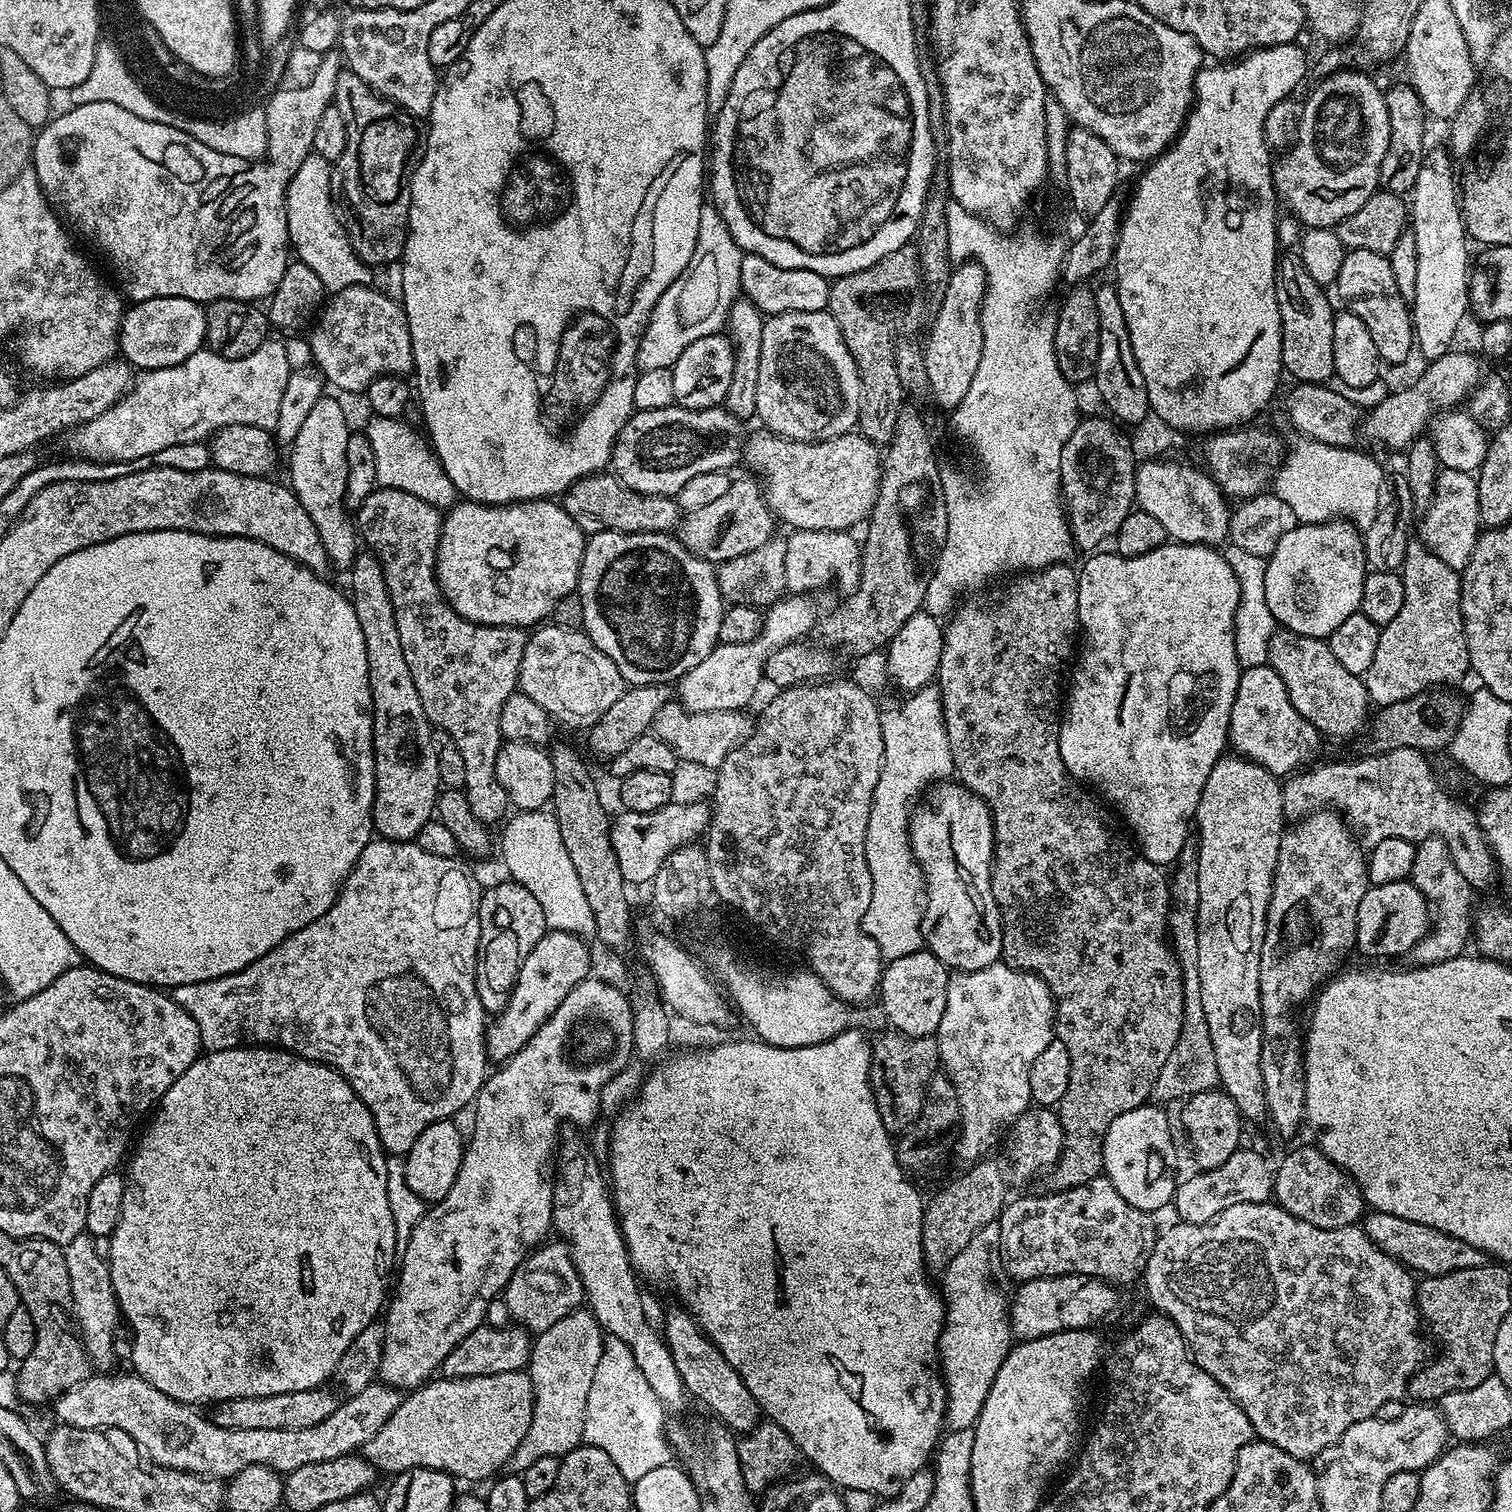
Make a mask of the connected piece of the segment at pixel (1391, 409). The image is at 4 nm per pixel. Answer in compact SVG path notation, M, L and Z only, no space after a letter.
M1450 350L1441 360L1431 361L1427 365L1428 369L1409 388L1382 397L1369 412L1363 413L1359 435L1364 435L1370 443L1381 444L1384 448L1407 449L1408 445L1425 435L1429 421L1437 413L1463 405L1482 382L1481 357L1475 354Z

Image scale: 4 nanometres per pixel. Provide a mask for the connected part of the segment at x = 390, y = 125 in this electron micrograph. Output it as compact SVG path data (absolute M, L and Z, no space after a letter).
M407 114L374 118L374 122L362 126L357 143L358 174L366 198L386 206L394 206L394 202L407 205L412 179L424 157L427 141L425 125L417 117Z

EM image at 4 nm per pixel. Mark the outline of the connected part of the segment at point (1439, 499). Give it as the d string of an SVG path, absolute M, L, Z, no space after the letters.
M1441 467L1436 476L1436 489L1430 506L1418 520L1419 539L1424 541L1430 551L1438 554L1438 558L1442 558L1446 566L1461 573L1464 571L1466 562L1470 562L1470 554L1474 554L1474 546L1481 531L1476 476L1470 472Z

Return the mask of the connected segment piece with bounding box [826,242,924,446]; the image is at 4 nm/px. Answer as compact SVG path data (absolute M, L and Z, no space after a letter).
M909 242L874 262L874 266L866 266L866 270L835 277L828 289L826 311L838 322L838 330L842 330L864 391L858 431L877 446L890 444L898 416L906 407L906 393L898 378L896 346L905 334L916 334L912 332L918 331L924 320L924 304L916 289L921 284L917 245Z

